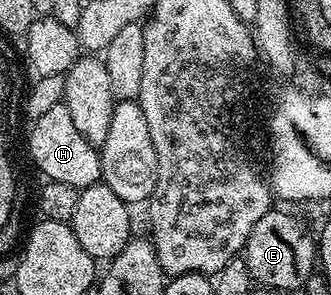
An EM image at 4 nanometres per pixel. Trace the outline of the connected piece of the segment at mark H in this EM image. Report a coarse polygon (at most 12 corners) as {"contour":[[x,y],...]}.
{"contour":[[63,101],[30,127],[28,154],[47,181],[101,181],[100,151]]}

